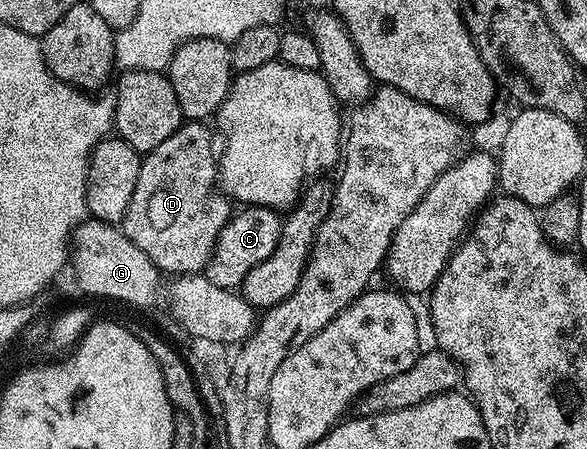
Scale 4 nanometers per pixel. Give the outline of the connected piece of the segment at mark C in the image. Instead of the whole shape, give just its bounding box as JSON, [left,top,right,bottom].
[204,205,284,290]

